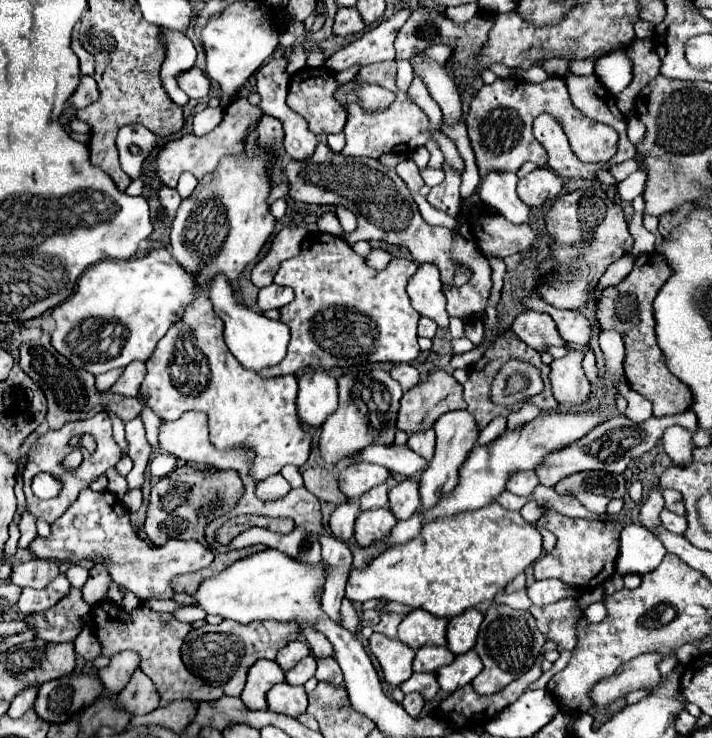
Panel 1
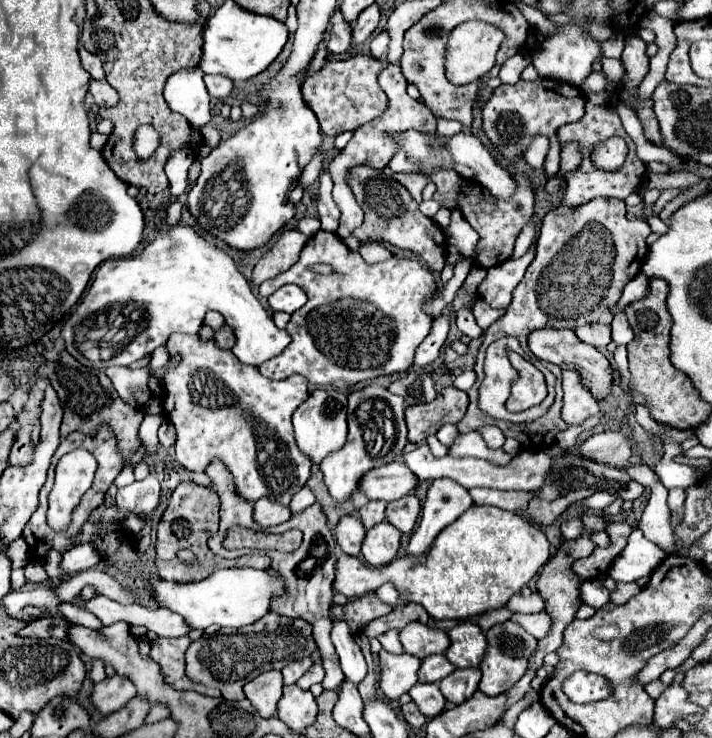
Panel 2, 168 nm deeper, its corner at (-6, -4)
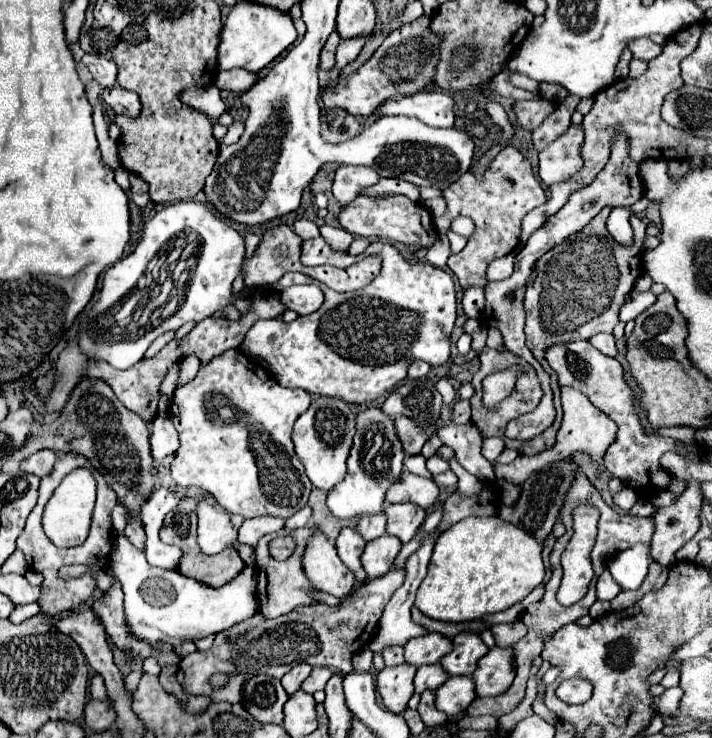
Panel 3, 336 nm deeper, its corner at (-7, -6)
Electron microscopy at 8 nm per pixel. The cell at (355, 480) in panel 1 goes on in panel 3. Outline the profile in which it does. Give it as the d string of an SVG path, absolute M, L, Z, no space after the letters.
M402 471L400 479L388 487L386 503L416 503L420 507L430 507L438 497L438 485L428 479Z

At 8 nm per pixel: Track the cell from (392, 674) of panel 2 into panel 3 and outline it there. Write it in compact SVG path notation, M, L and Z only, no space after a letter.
M402 663L396 667L384 667L378 673L376 679L376 691L382 697L382 703L388 711L392 713L402 713L410 701L410 697L414 695L414 679L416 667Z

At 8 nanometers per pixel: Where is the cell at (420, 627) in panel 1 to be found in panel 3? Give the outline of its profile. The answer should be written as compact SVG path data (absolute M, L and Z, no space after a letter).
M428 633L414 637L404 645L404 657L410 665L430 665L440 661L446 653L452 651L452 641L440 633Z

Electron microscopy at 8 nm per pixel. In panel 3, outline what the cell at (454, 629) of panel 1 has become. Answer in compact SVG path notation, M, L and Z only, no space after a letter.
M472 631L458 633L452 639L452 643L454 643L454 649L448 655L444 655L444 659L440 661L444 671L452 677L454 675L472 675L478 667L478 661L488 653L488 647L480 639L480 635Z

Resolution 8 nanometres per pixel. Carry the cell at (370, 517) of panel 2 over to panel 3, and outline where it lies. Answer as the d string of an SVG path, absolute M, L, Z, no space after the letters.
M380 513L380 515L364 515L364 517L360 517L356 529L366 541L372 541L372 539L386 533L386 515L384 513Z

